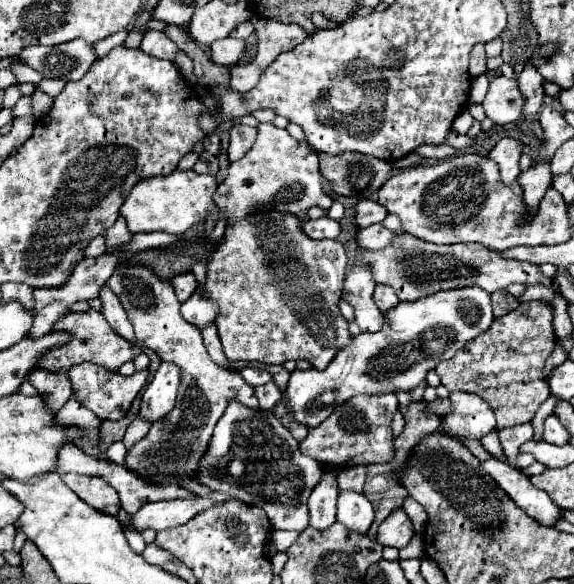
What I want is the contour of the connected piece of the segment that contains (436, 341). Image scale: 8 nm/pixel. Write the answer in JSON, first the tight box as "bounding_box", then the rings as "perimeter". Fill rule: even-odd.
{"bounding_box":[288,286,492,426],"perimeter":[[[478,286],[470,288],[458,288],[458,290],[446,290],[436,292],[434,296],[426,296],[422,300],[414,302],[398,302],[390,312],[382,312],[384,326],[378,332],[360,332],[354,336],[354,350],[342,348],[334,356],[334,360],[328,364],[326,370],[294,370],[288,380],[288,408],[294,412],[294,420],[304,426],[316,426],[322,420],[326,420],[340,404],[344,404],[348,398],[356,394],[386,394],[386,392],[410,392],[414,390],[430,370],[436,370],[436,366],[442,360],[450,360],[456,350],[464,348],[474,336],[488,330],[492,324],[492,304],[490,294],[484,292]]]}

